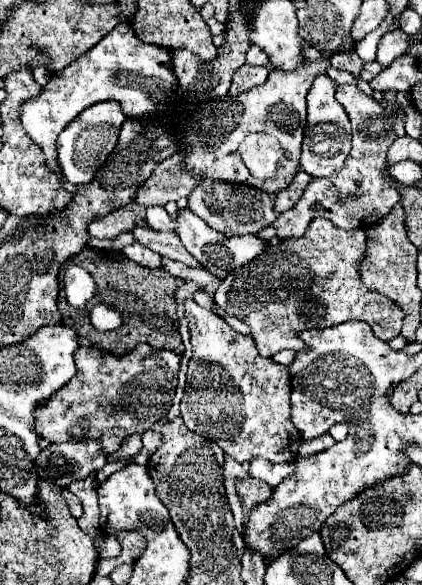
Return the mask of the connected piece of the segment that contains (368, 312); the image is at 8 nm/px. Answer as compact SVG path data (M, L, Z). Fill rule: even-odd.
M316 217L302 237L266 247L260 257L234 269L216 289L214 301L252 329L262 355L276 355L282 349L302 351L304 343L298 331L352 319L368 323L378 339L390 341L400 335L404 313L388 297L366 289L360 281L358 267L364 251L366 233L362 229L336 229L328 219Z

